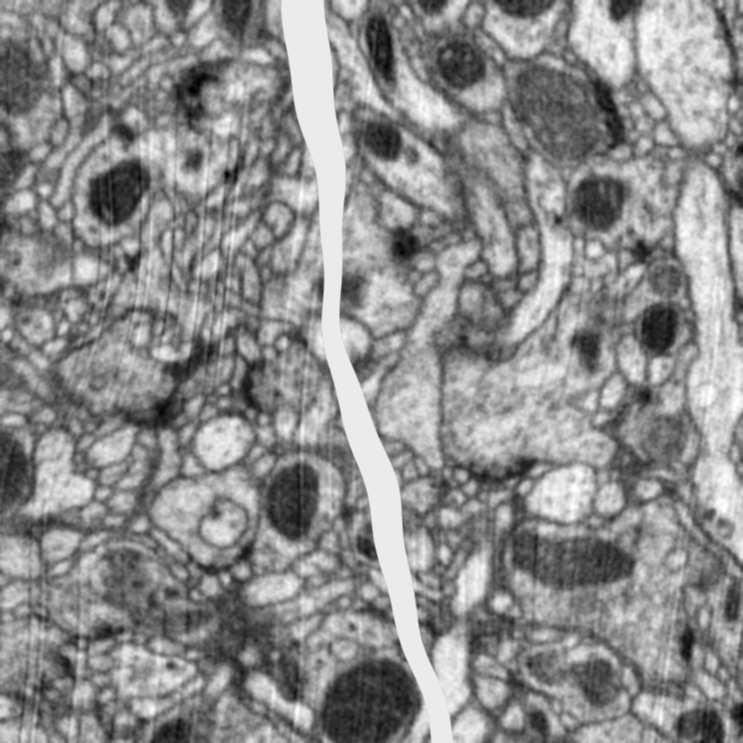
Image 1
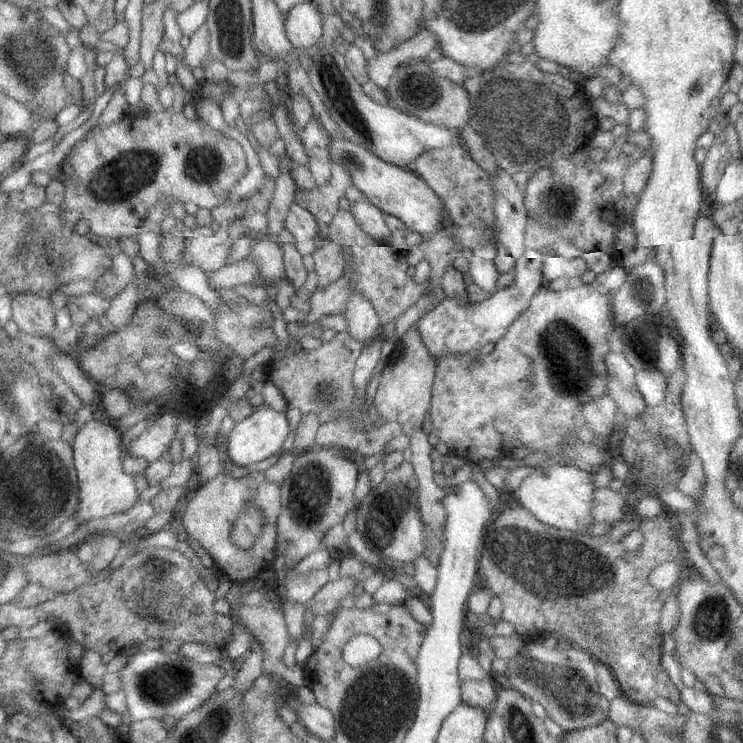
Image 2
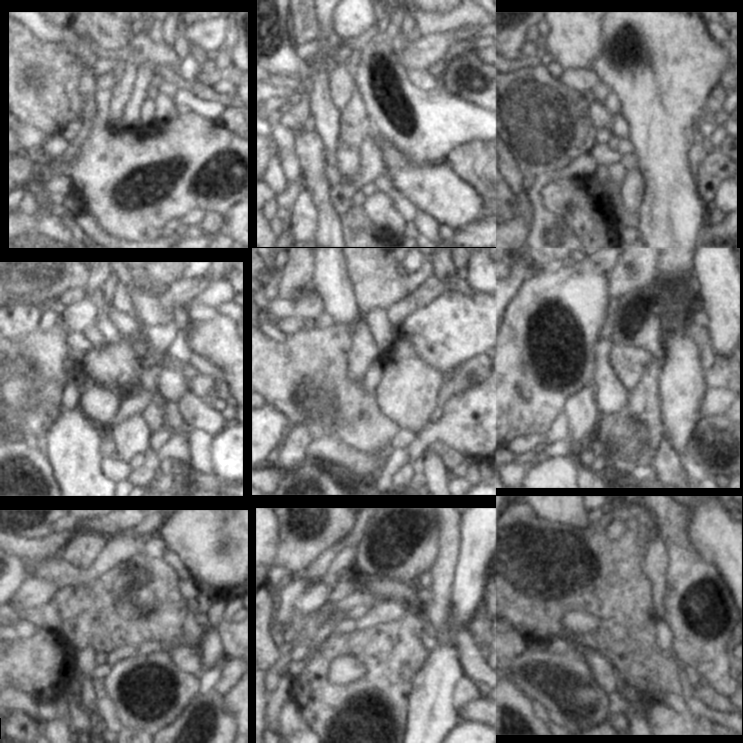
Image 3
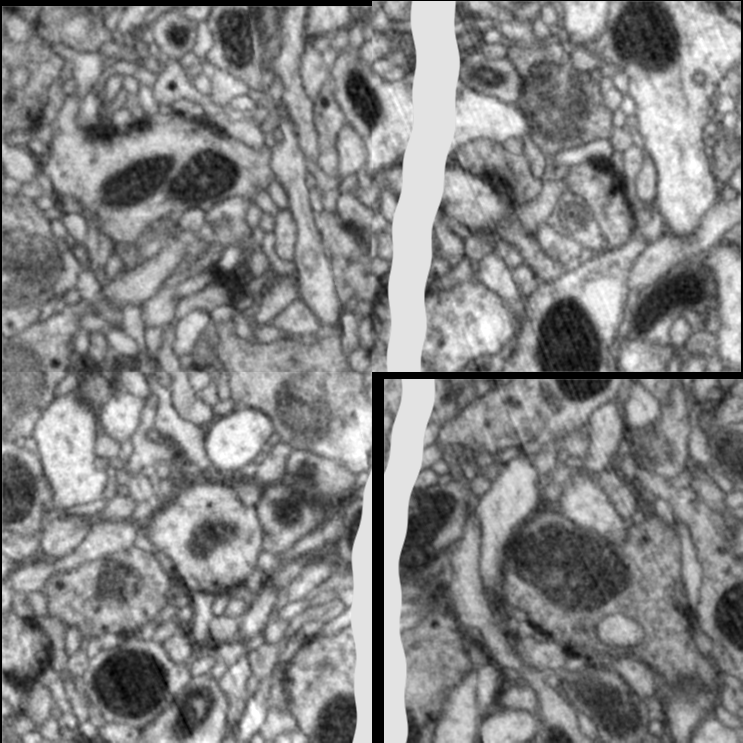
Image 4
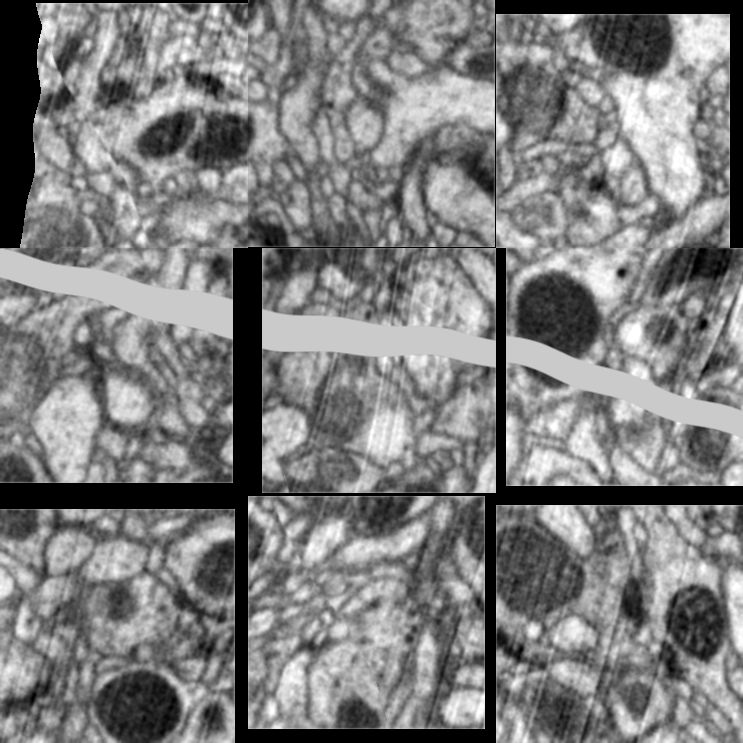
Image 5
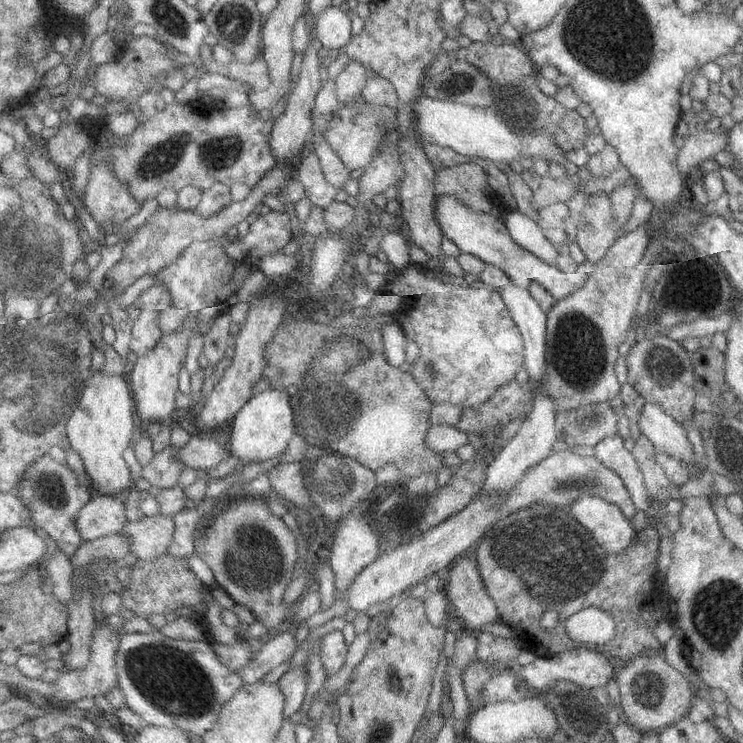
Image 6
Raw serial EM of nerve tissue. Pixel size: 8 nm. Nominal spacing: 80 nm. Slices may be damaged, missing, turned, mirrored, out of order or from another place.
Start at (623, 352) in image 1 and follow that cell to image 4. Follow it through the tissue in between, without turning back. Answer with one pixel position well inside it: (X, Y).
(642, 409)

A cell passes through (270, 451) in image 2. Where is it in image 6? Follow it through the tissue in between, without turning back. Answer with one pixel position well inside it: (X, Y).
(264, 428)

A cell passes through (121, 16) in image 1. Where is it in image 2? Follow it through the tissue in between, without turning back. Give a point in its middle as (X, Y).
(153, 16)

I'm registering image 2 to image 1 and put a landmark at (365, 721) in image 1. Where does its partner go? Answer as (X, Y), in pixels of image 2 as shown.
(374, 720)

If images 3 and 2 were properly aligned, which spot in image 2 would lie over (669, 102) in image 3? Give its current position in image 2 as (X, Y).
(687, 85)

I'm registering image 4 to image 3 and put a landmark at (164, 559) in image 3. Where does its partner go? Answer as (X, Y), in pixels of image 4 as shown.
(148, 551)

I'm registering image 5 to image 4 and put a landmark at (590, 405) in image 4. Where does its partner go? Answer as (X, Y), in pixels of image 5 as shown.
(567, 393)

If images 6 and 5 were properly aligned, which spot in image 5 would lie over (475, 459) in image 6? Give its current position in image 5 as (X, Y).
(465, 458)

